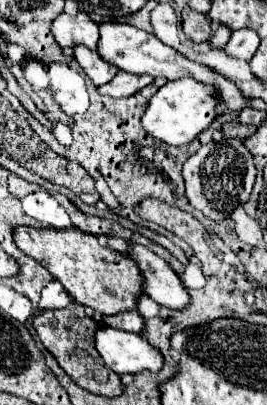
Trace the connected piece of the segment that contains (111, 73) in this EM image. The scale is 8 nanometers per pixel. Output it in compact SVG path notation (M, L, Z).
M76 46L74 48L74 60L80 64L80 68L84 70L84 74L96 84L96 86L102 86L106 82L110 82L114 76L116 76L116 68L108 62L104 62L98 52L94 50L88 50L84 46Z

